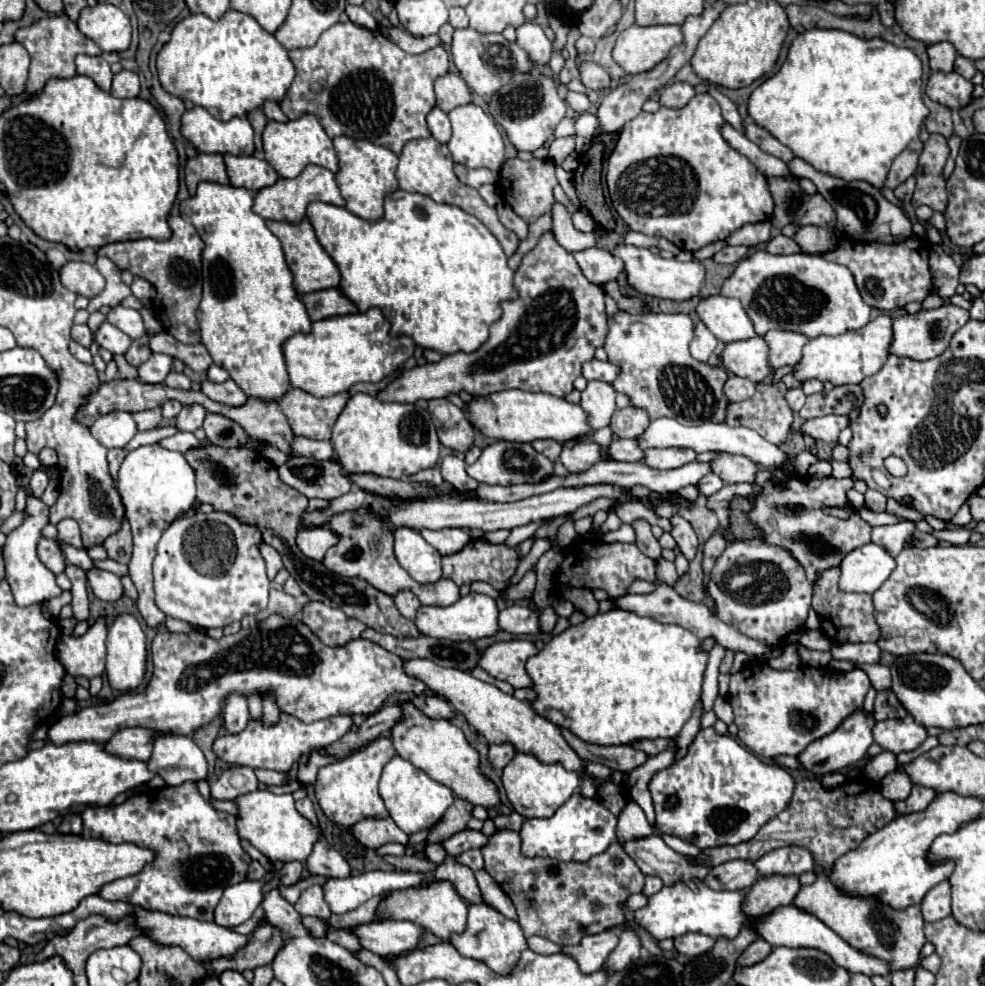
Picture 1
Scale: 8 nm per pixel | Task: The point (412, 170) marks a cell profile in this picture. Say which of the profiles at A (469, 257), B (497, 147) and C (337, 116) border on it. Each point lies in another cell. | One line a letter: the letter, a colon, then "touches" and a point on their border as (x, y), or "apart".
A: touches (463, 211)
B: touches (450, 153)
C: touches (411, 140)

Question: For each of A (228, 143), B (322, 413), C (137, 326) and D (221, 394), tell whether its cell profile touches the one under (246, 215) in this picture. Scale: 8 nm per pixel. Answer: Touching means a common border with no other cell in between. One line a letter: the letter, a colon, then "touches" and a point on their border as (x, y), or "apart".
A: apart
B: touches (283, 395)
C: apart
D: touches (238, 387)

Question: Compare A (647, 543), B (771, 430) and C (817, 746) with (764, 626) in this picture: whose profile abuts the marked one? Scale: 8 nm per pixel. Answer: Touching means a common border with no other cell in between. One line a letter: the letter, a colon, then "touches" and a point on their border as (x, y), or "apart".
A: apart
B: apart
C: apart

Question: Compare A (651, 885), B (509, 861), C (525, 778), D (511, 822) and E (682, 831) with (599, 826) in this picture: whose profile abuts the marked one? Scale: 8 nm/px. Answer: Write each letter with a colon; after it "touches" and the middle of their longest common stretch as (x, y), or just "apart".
A: apart
B: touches (559, 859)
C: touches (555, 810)
D: touches (522, 823)
E: apart

